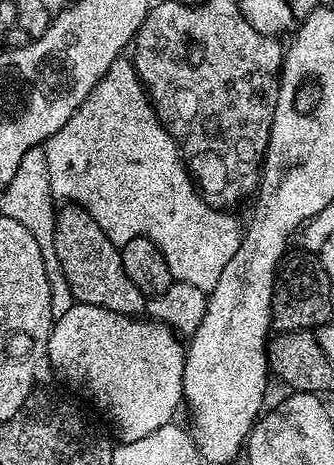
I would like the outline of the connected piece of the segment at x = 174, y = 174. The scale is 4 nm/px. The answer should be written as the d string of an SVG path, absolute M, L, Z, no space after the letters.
M121 56L114 60L114 64L110 64L110 68L106 72L106 76L102 76L100 83L90 92L90 96L86 96L86 100L74 112L74 116L70 116L70 120L66 120L66 124L62 124L62 128L58 128L58 132L54 132L54 136L50 136L48 141L43 143L44 150L44 166L48 169L48 186L52 189L51 197L64 198L65 203L81 206L86 212L90 212L90 216L94 216L94 220L98 224L98 228L102 228L102 232L106 232L106 236L111 240L117 248L125 246L130 240L135 238L148 238L156 247L166 256L166 264L170 268L173 279L177 282L185 282L186 284L194 284L194 288L202 288L206 292L211 292L218 284L218 276L222 276L226 264L230 264L230 259L234 256L234 252L238 252L240 241L244 239L244 230L242 222L235 218L235 213L229 212L224 208L217 208L200 193L192 176L188 172L188 167L184 164L184 159L180 152L180 143L173 138L172 133L160 123L160 118L156 115L156 110L152 107L152 100L148 97L147 89L143 82L140 81L135 65L131 61L127 62L127 57Z

